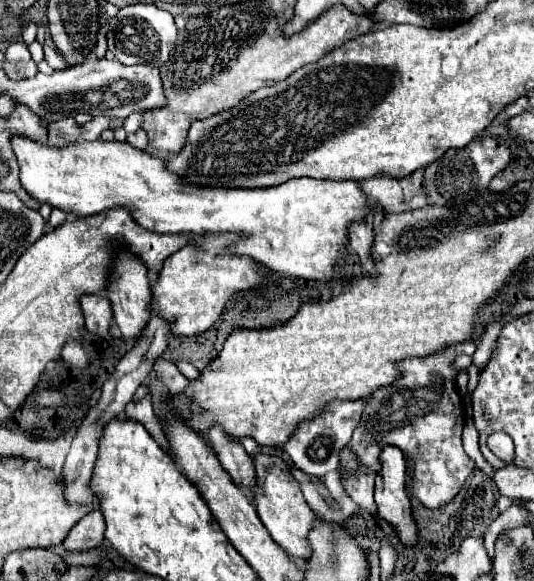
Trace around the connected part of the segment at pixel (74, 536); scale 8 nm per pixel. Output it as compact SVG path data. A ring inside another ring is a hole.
M93 506L93 510L71 528L67 538L63 540L63 548L67 552L85 552L99 548L103 538L105 538L105 520L99 506Z

